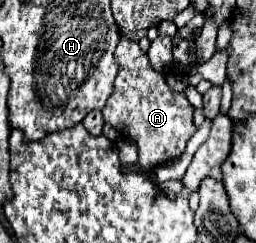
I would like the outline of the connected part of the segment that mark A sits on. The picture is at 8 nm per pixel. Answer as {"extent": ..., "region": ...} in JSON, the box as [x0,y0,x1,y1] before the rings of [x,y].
{"extent":[103,38,195,170],"region":[[[121,38],[117,50],[115,50],[115,58],[119,64],[119,74],[115,78],[115,88],[111,98],[107,100],[105,108],[103,108],[103,118],[105,122],[109,122],[121,136],[133,140],[139,148],[139,166],[143,170],[153,170],[157,164],[165,164],[169,160],[175,160],[183,154],[189,138],[195,134],[195,124],[193,124],[193,108],[187,102],[185,94],[175,94],[167,82],[165,76],[155,72],[147,60],[147,54],[139,50],[139,44],[135,40],[129,38]]]}

